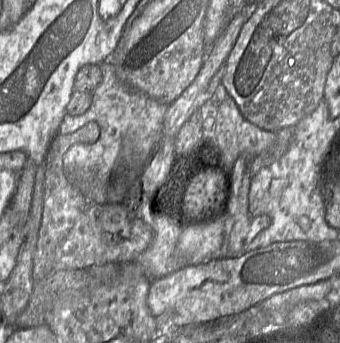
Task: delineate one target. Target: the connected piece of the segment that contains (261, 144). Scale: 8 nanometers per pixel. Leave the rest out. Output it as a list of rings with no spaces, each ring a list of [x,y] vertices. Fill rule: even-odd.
[[[230,96],[218,104],[213,131],[219,167],[227,176],[240,155],[253,158],[276,141],[276,132],[261,129],[247,121]]]

